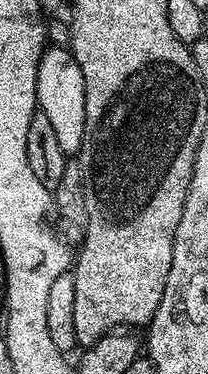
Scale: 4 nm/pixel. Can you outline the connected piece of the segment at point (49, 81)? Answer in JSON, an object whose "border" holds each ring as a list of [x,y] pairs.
{"border":[[[47,45],[36,72],[36,92],[38,93],[38,110],[48,116],[60,148],[68,156],[81,155],[86,131],[86,113],[84,112],[84,72],[76,64],[74,53],[65,45]]]}

